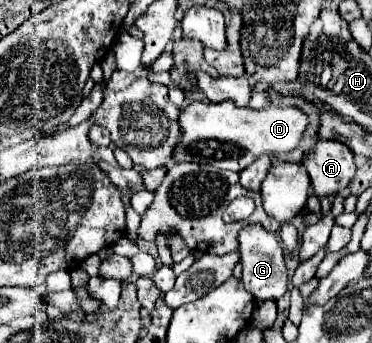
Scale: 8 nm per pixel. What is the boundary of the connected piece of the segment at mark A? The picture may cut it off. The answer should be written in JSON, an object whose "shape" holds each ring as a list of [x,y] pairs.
{"shape":[[[320,139],[302,163],[310,175],[312,191],[318,197],[336,195],[346,189],[356,173],[352,151],[340,141]]]}

